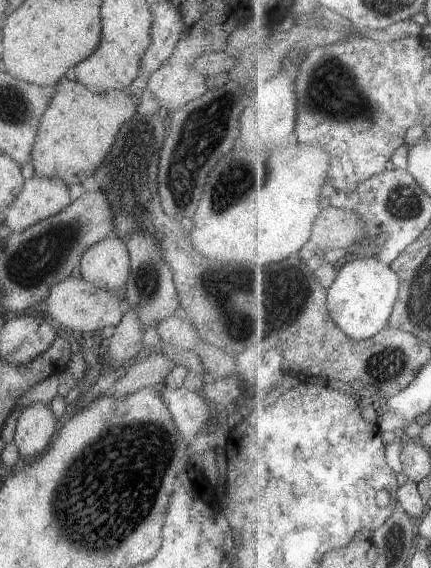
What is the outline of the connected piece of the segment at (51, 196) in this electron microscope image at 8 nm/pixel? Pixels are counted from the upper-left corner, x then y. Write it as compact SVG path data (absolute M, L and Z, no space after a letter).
M38 177L25 179L21 192L13 199L4 216L13 233L59 212L72 200L68 186L59 177Z

